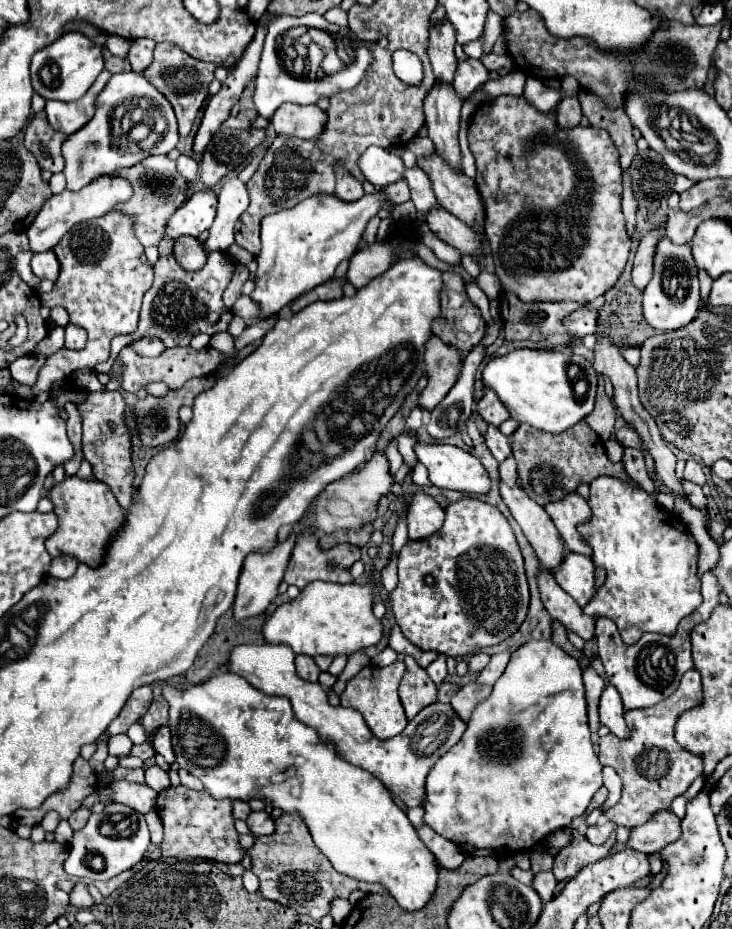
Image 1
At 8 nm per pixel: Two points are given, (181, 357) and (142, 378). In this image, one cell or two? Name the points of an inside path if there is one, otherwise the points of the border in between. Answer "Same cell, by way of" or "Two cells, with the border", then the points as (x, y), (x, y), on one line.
Same cell, by way of (163, 368)

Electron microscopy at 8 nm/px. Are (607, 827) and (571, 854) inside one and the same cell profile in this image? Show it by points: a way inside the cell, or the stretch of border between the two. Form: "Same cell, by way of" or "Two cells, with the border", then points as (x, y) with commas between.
Two cells, with the border (583, 832), (583, 834), (587, 837), (587, 840), (591, 842), (591, 844), (601, 845), (604, 844), (609, 839), (610, 835), (615, 831)

